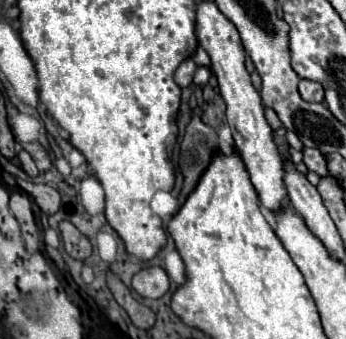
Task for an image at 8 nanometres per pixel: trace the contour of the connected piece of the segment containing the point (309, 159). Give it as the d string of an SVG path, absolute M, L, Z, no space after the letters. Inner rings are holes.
M303 147L303 163L307 165L309 171L315 171L319 177L329 177L329 169L327 169L327 159L325 155L319 151L319 149L309 149L309 147Z

